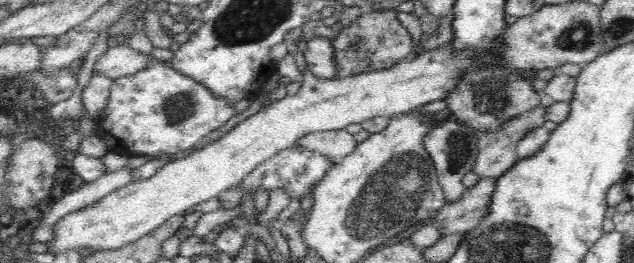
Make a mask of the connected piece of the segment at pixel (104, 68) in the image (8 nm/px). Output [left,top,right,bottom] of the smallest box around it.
[93,43,151,80]

